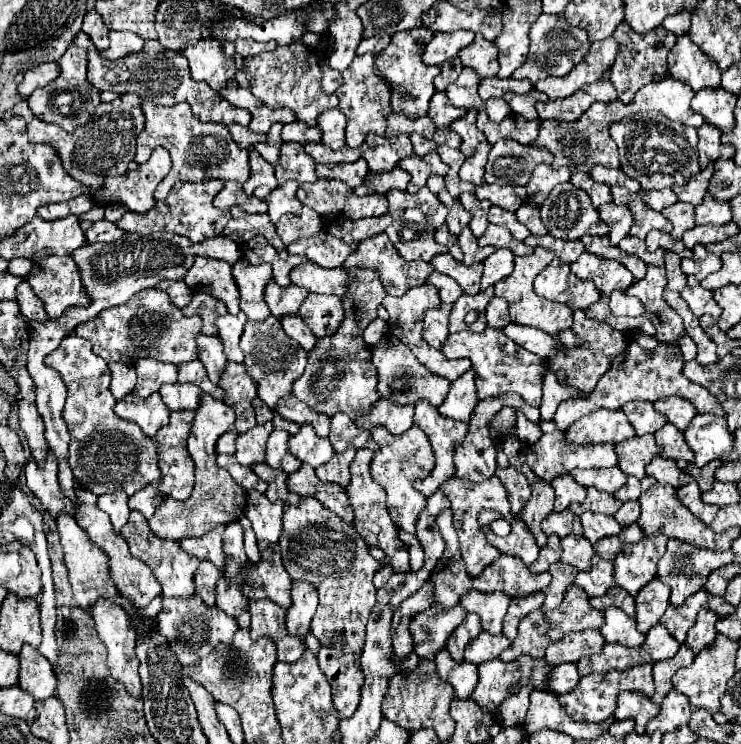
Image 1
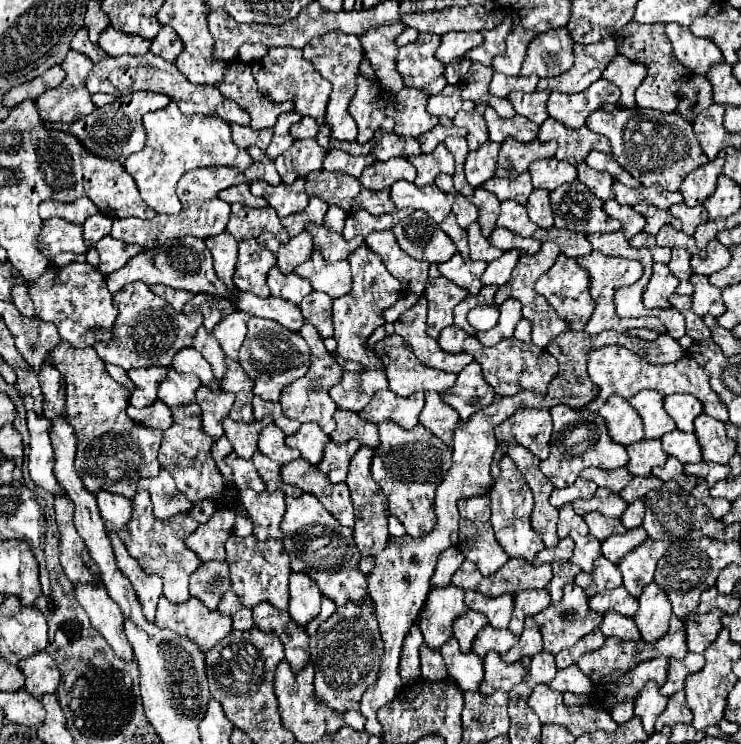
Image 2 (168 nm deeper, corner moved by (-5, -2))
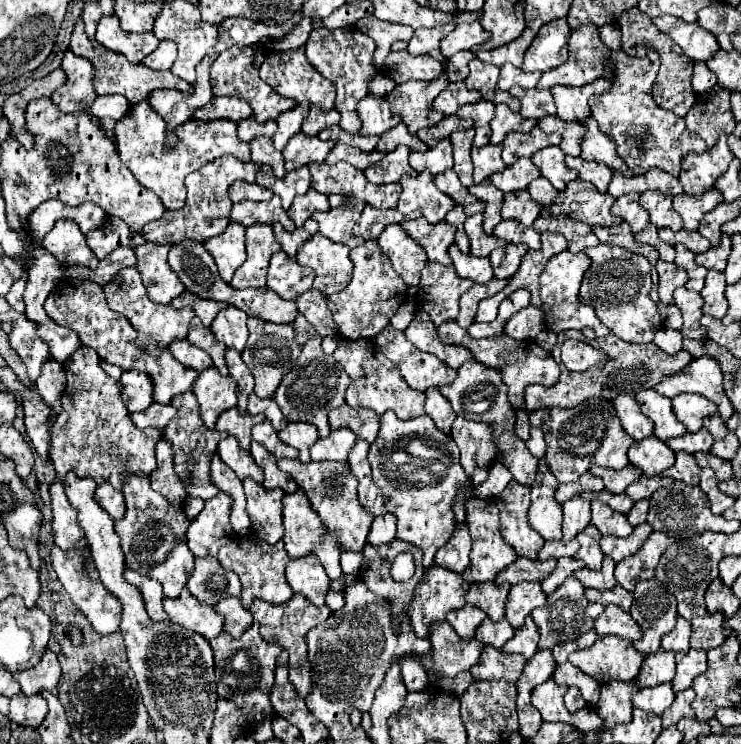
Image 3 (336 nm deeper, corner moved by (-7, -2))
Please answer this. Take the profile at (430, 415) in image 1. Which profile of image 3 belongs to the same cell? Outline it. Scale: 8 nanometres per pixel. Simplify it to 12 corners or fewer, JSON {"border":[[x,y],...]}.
{"border":[[438,388],[426,392],[426,414],[450,434],[456,418]]}

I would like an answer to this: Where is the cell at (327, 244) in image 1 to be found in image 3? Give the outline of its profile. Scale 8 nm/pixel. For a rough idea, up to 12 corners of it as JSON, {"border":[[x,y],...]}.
{"border":[[342,200],[312,218],[320,234],[350,248],[364,244],[352,228],[364,200]]}

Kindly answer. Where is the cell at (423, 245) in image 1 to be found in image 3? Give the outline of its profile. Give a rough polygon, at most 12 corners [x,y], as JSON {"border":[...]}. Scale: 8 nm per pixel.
{"border":[[420,216],[400,226],[426,250],[428,260],[452,264],[448,246],[456,228]]}

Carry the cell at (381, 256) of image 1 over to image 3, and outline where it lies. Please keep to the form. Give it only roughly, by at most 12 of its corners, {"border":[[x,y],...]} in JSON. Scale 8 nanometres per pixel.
{"border":[[400,224],[378,238],[396,274],[420,282],[428,258]]}

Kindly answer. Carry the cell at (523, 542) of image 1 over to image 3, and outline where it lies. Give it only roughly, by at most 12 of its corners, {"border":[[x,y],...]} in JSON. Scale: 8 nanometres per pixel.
{"border":[[512,480],[494,498],[500,530],[536,560],[544,538],[528,524],[530,486]]}

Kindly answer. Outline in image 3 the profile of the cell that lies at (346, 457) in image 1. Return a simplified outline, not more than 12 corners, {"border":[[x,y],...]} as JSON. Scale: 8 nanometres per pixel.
{"border":[[332,430],[310,448],[312,460],[348,460],[352,430]]}

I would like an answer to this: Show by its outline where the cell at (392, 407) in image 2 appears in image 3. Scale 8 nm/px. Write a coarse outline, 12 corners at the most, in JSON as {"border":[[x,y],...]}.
{"border":[[340,338],[332,356],[350,376],[346,402],[400,420],[424,414],[372,340]]}

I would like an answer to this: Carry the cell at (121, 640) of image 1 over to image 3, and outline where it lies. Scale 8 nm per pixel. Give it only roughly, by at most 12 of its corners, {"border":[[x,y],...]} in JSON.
{"border":[[86,538],[52,546],[50,562],[98,634],[120,626],[122,604],[100,582]]}

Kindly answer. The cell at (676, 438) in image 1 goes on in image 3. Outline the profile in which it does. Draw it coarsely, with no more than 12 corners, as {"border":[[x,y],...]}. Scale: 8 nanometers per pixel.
{"border":[[706,428],[670,438],[666,444],[678,452],[708,452],[712,436]]}

